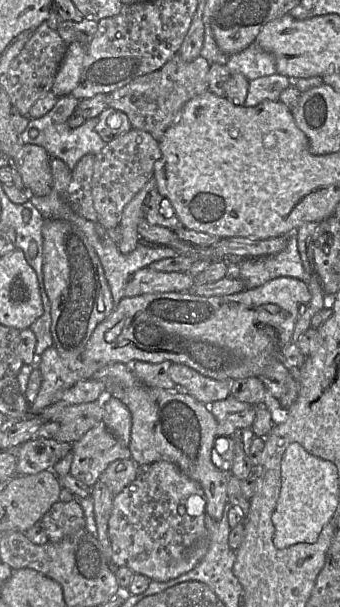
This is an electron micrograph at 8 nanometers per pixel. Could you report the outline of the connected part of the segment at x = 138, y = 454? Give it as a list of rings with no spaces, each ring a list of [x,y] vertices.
[[[115,362],[96,371],[91,379],[102,381],[110,396],[122,401],[132,417],[131,436],[128,448],[131,458],[139,466],[148,466],[157,461],[176,464],[190,479],[198,482],[206,496],[206,513],[220,520],[228,502],[227,485],[229,473],[222,471],[212,457],[217,437],[218,421],[209,405],[198,401],[181,388],[163,389],[142,383],[129,365]]]

